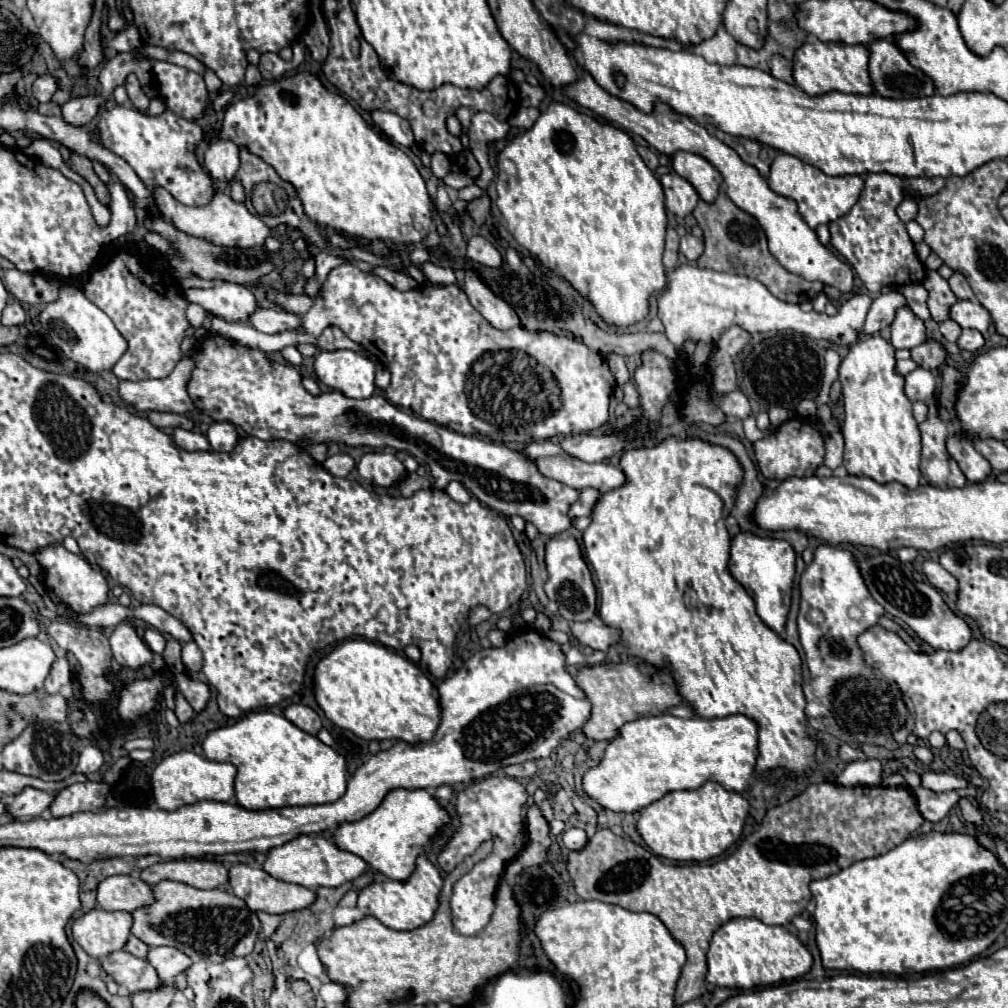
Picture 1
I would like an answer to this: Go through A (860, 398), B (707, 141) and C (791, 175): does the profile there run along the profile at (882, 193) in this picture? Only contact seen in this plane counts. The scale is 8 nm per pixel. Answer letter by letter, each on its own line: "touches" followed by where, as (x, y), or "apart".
A: apart
B: touches (843, 258)
C: touches (853, 205)

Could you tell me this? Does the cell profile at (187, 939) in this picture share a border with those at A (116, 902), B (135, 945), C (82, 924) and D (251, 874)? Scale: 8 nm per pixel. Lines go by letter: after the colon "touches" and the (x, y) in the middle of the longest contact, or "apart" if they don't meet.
A: touches (148, 904)
B: touches (140, 939)
C: touches (131, 923)
D: touches (241, 900)

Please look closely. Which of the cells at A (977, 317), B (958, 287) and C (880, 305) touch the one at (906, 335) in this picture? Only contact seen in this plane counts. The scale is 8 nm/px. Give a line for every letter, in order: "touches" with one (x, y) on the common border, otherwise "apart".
A: apart
B: apart
C: touches (895, 313)

